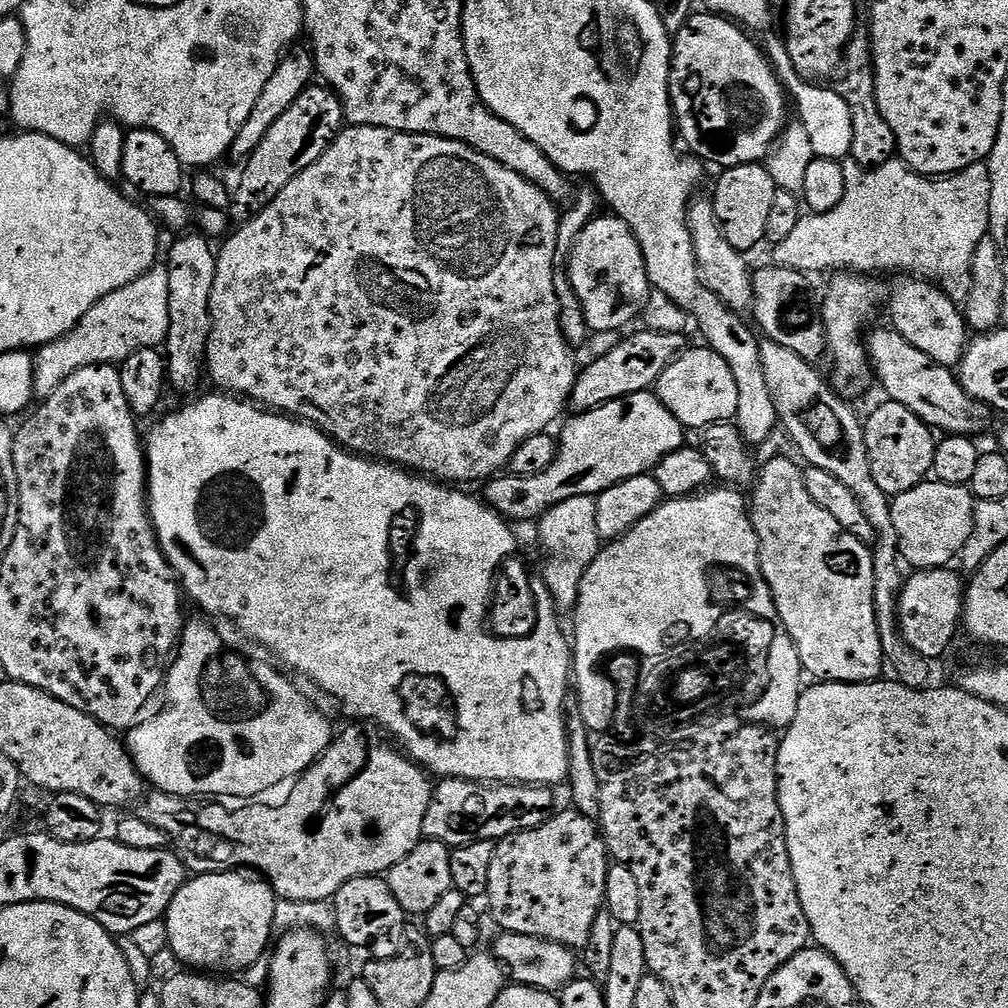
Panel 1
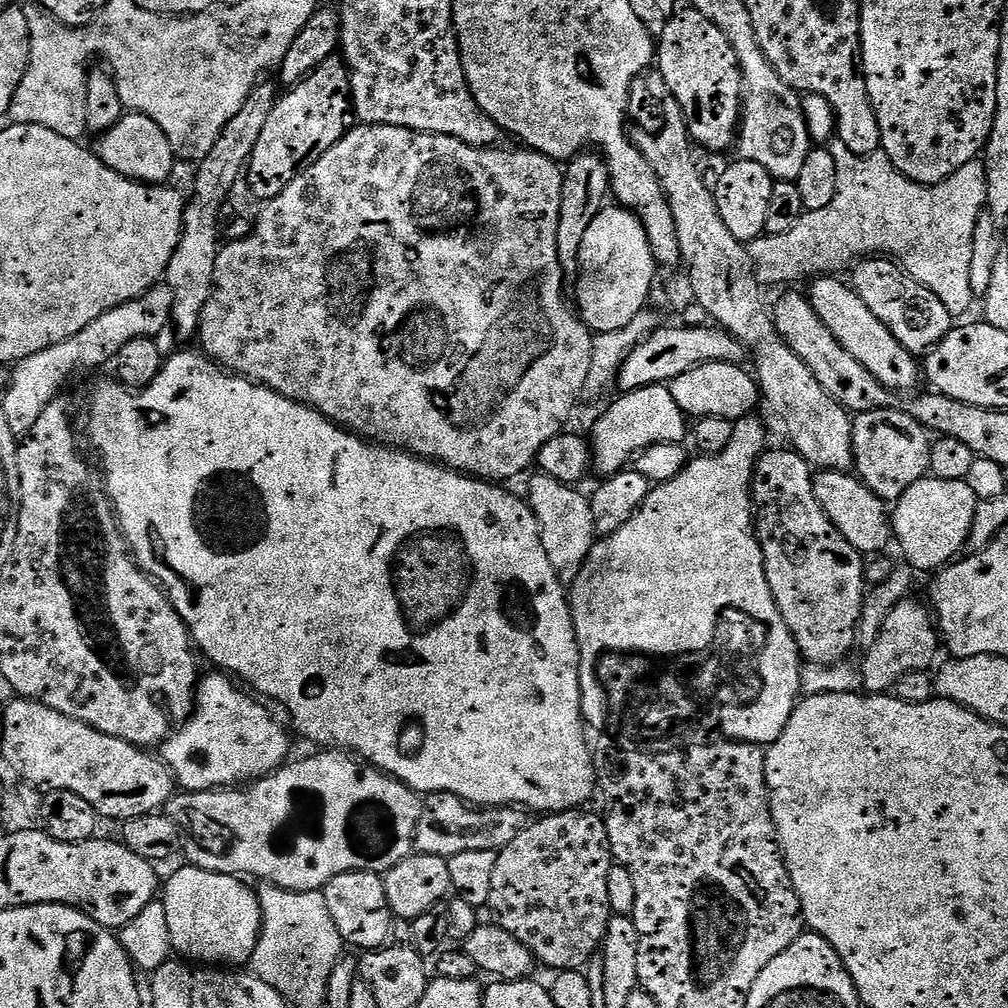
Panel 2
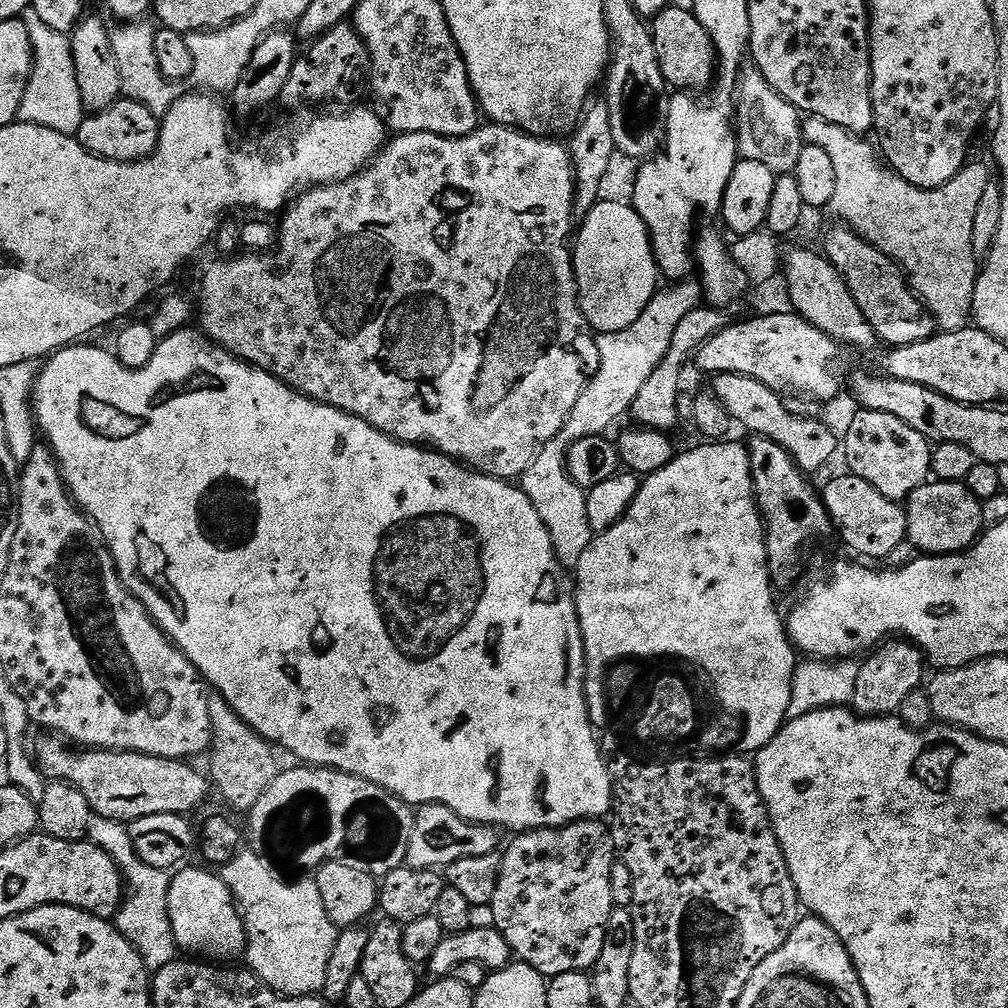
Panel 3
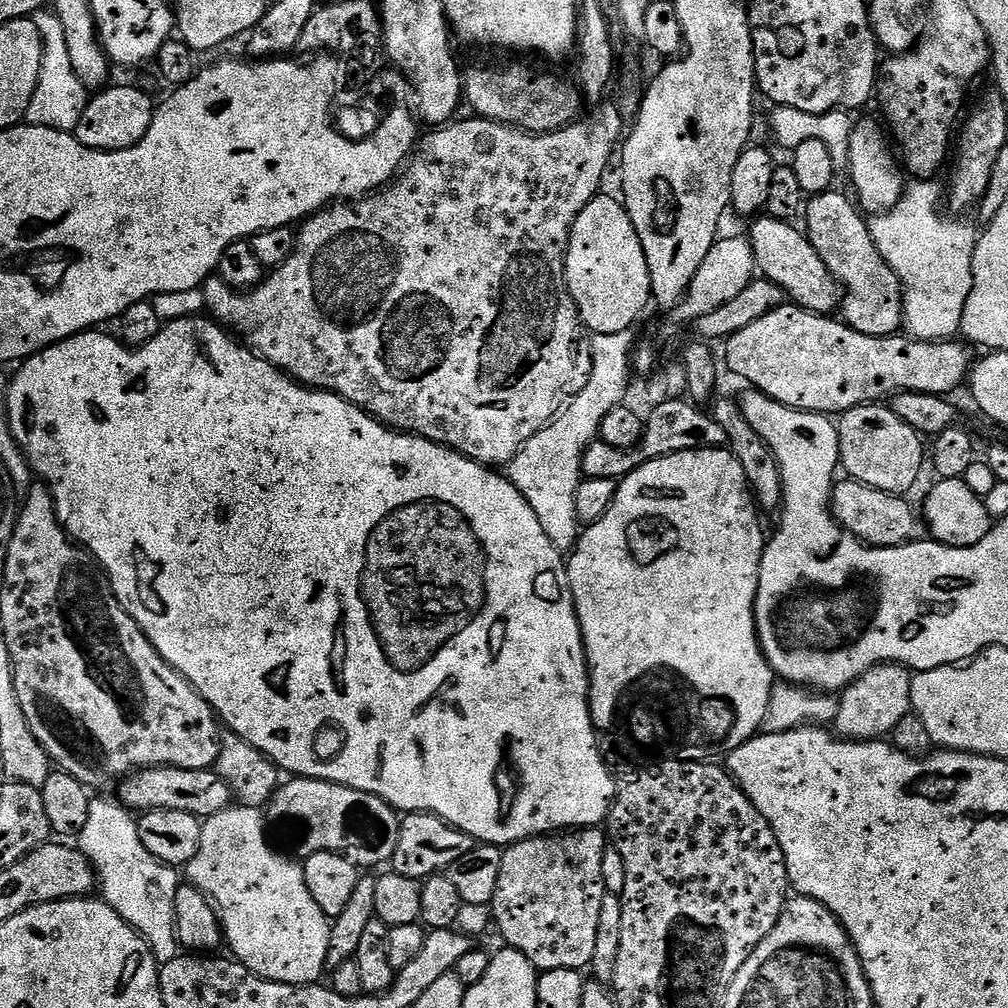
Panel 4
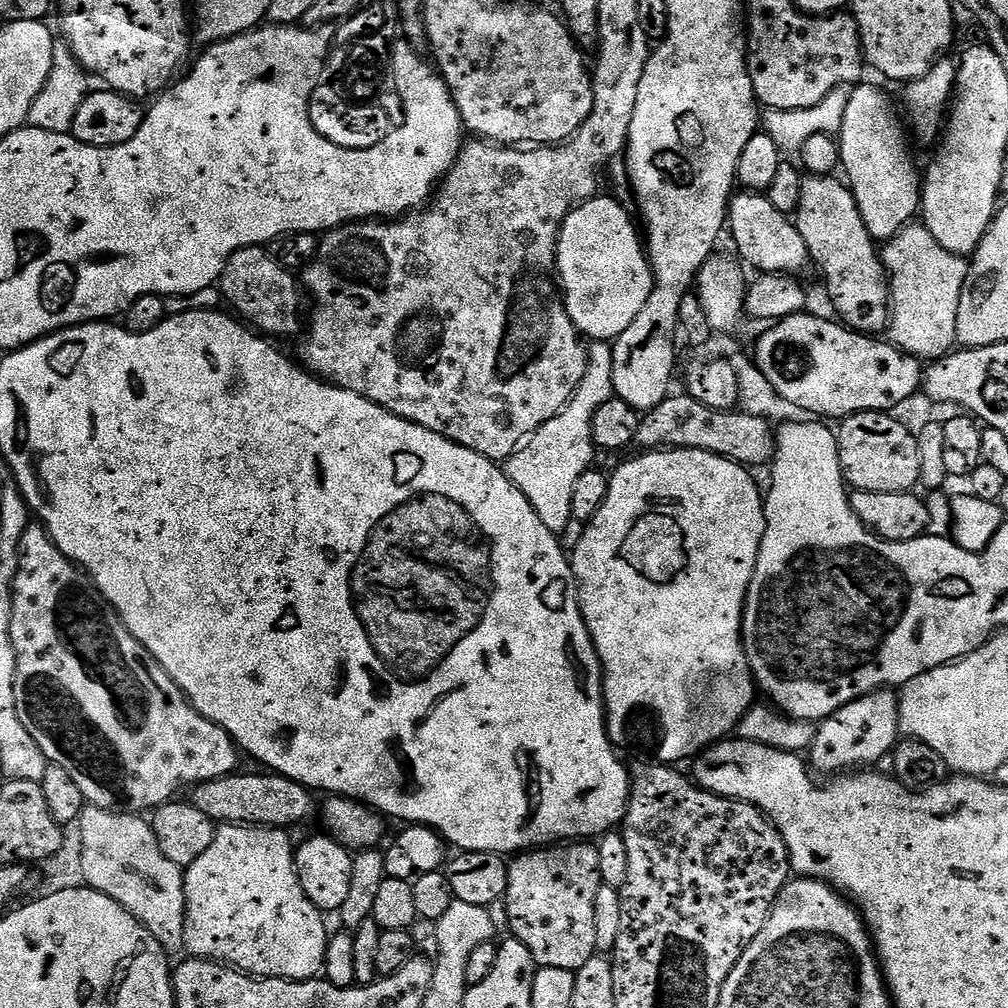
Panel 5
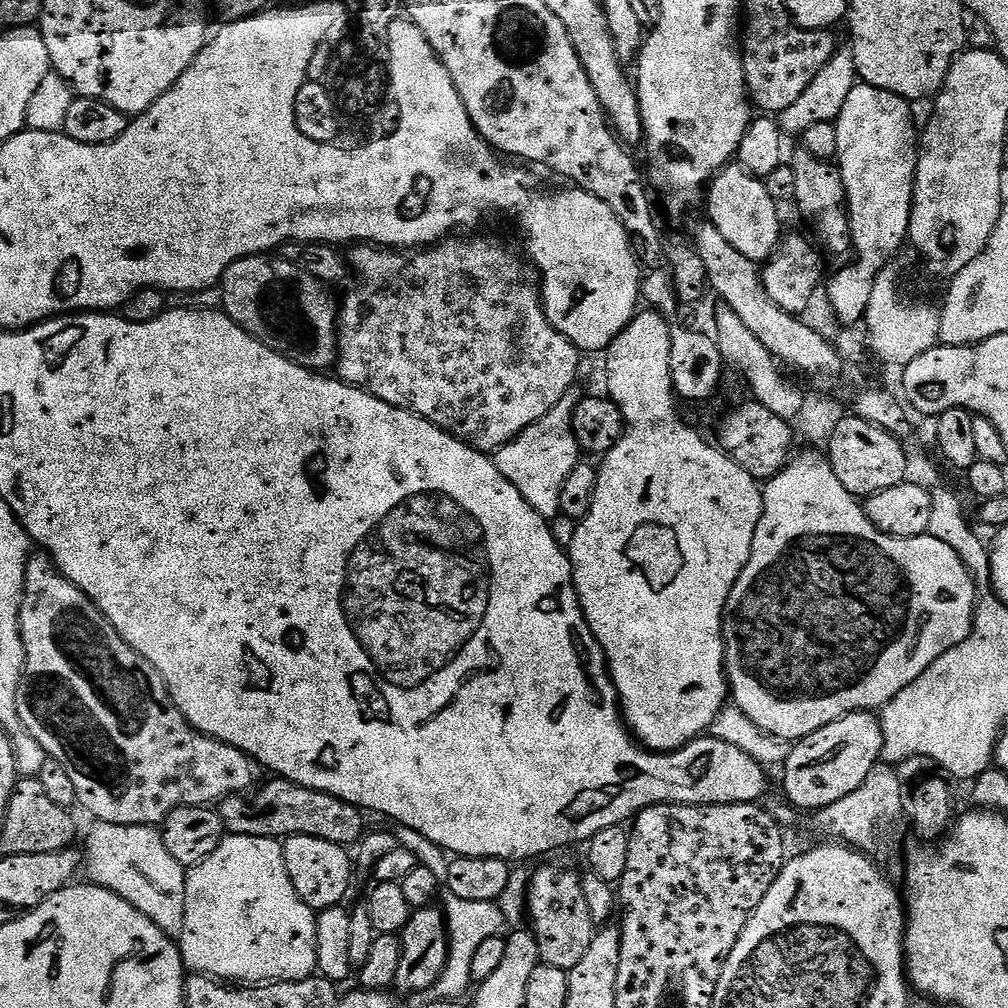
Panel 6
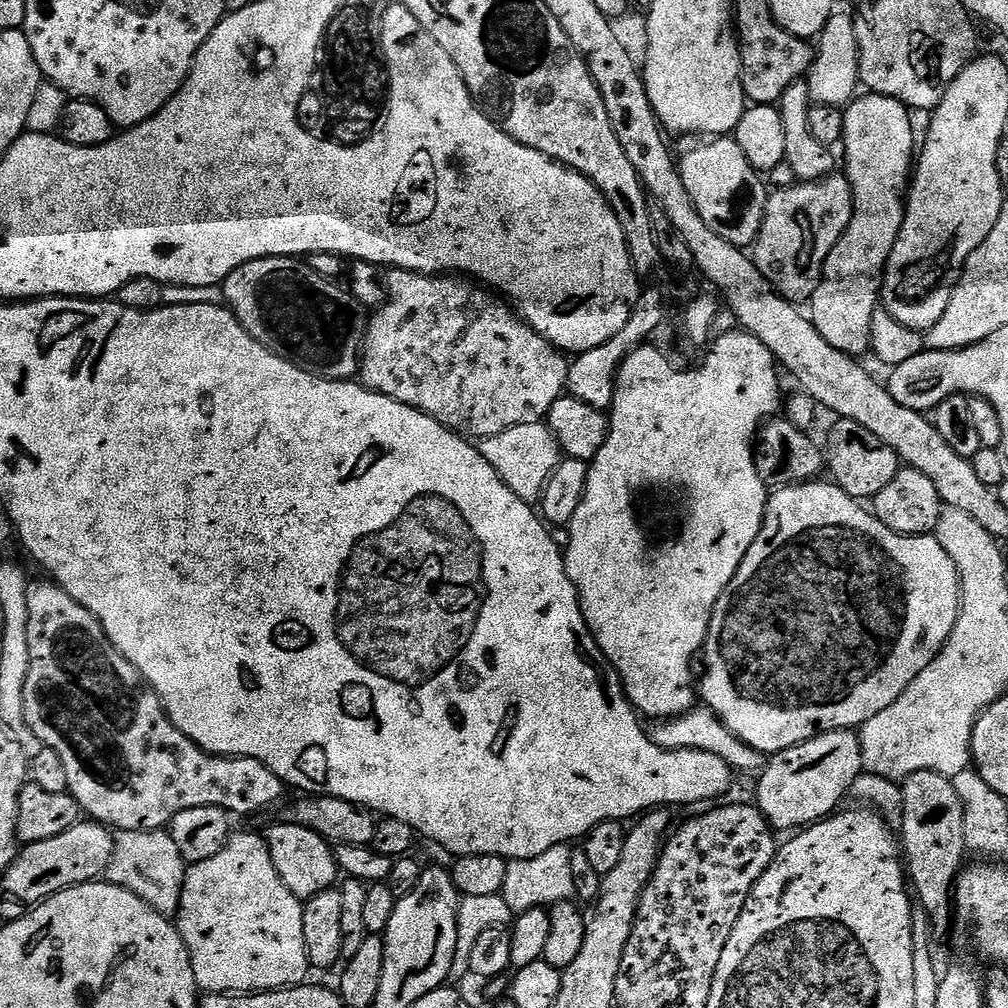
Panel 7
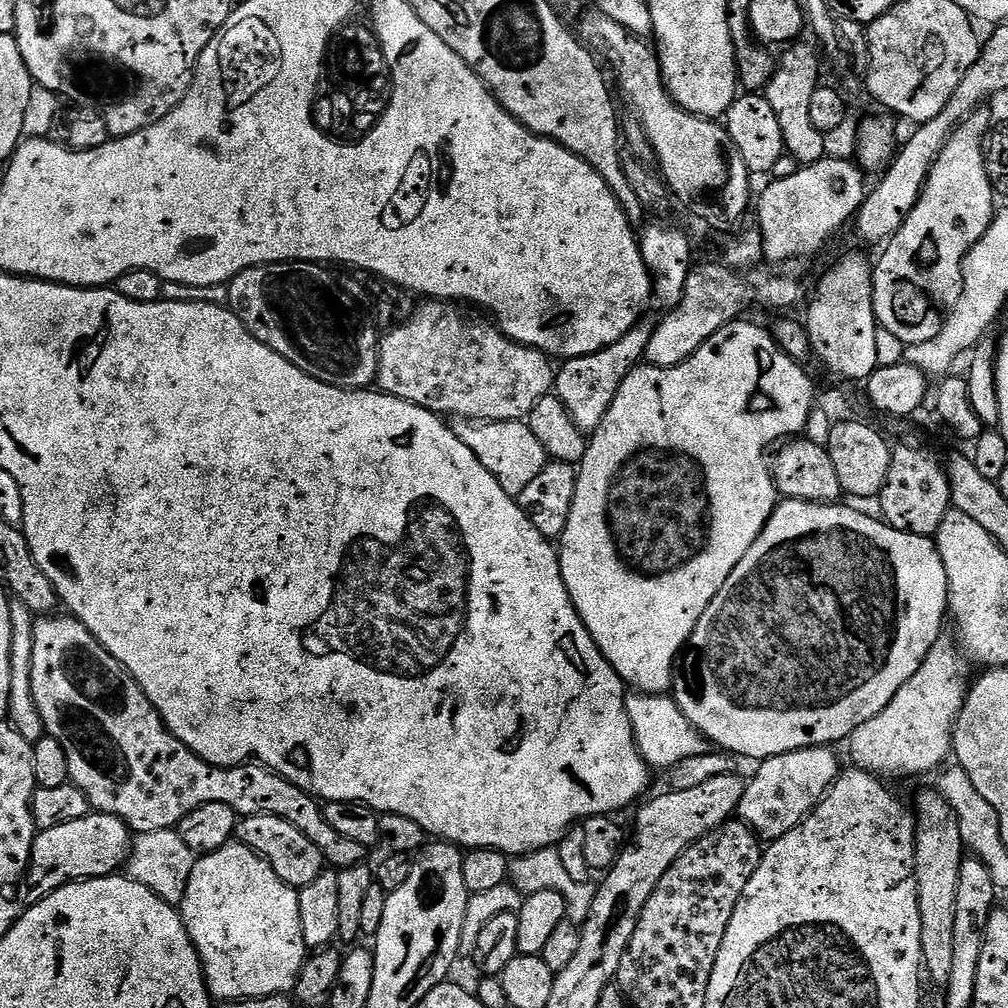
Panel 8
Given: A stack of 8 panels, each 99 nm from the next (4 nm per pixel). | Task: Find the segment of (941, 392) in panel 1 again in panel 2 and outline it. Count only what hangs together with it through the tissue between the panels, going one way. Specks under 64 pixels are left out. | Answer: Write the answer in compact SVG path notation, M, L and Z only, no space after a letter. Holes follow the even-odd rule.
M825 274L811 281L810 299L822 322L826 322L826 330L830 330L830 334L842 342L844 349L852 357L858 358L858 362L862 362L862 366L866 366L866 370L870 370L870 374L874 374L874 378L878 378L878 382L882 382L882 386L886 386L893 394L900 394L903 388L914 387L922 380L922 368L917 357L904 349L902 342L894 338L885 324L874 318L870 306L862 302L851 283L844 281L843 284L836 278L835 275Z

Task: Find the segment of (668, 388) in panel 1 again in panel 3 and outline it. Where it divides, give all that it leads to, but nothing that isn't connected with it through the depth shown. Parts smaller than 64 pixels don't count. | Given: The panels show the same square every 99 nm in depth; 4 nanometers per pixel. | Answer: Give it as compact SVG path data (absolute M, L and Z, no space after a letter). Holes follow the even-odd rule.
M719 373L716 380L710 385L721 402L722 406L731 416L736 424L740 423L742 427L749 428L749 433L757 436L764 436L767 440L778 442L785 450L789 452L796 460L796 465L800 467L801 472L813 474L832 455L838 452L838 436L831 432L824 424L819 424L816 420L811 420L808 416L799 416L796 412L791 412L783 404L781 393L767 388L762 382L758 382L749 376L742 374Z

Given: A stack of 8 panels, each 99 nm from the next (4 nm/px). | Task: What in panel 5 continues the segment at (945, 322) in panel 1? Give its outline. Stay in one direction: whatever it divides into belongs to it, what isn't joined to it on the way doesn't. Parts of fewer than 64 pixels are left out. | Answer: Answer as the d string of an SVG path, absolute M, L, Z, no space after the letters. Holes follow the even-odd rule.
M835 175L803 177L794 223L798 234L802 234L802 242L806 242L809 261L820 267L828 283L835 315L856 332L880 334L887 329L890 319L888 269L866 230L866 222L862 222L862 214L858 214L858 202L851 188L843 179L836 179Z

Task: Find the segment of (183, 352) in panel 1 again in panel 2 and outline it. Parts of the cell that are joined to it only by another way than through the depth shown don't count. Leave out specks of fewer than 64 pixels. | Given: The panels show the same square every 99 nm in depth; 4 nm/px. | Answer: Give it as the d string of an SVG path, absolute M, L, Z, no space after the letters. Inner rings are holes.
M261 82L256 85L246 100L246 106L242 106L242 110L238 110L238 114L226 122L226 130L218 134L218 142L214 142L210 154L206 154L206 158L195 165L196 177L192 180L192 197L189 195L184 205L184 227L180 229L180 241L164 272L170 294L174 294L171 325L181 341L191 336L193 339L200 331L202 314L214 286L214 262L218 262L222 247L220 211L224 208L228 191L239 180L241 183L250 154L254 154L254 146L258 143L258 134L262 134L262 126L266 126L266 118L270 118L270 110L274 110L278 91L277 85L273 84Z

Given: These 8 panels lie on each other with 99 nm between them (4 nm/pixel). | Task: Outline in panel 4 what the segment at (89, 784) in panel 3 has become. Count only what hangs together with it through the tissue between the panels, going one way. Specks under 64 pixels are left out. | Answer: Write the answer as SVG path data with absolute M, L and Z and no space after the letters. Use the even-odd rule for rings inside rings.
M142 768L133 771L120 785L119 803L129 810L182 810L201 818L226 810L234 800L228 785L216 770L186 770L185 768Z

